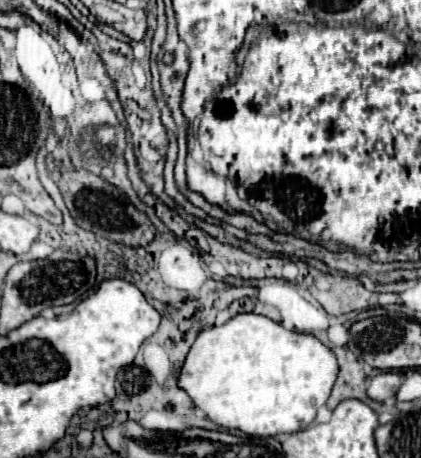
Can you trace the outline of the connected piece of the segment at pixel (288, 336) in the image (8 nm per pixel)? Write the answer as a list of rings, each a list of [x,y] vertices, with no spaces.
[[[238,314],[222,326],[206,328],[192,344],[180,376],[178,386],[190,396],[208,420],[228,430],[240,430],[248,436],[268,438],[284,432],[298,432],[314,422],[316,410],[326,404],[336,382],[336,356],[318,338],[296,330],[286,330],[278,322],[258,314]]]

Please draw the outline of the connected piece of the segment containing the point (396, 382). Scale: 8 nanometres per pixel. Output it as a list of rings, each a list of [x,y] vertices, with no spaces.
[[[378,372],[368,380],[368,398],[376,402],[384,402],[388,398],[394,398],[400,388],[400,376],[396,372]]]

